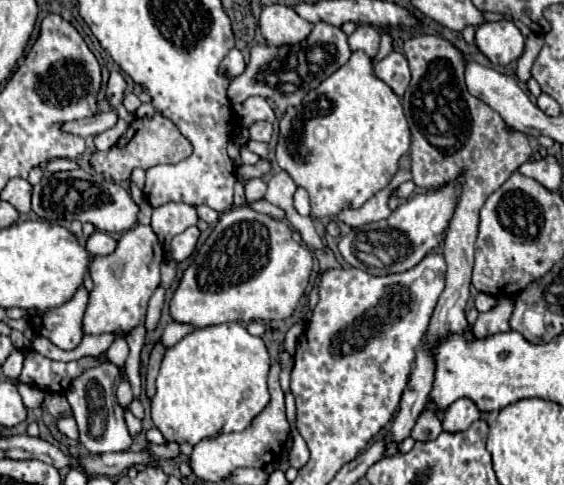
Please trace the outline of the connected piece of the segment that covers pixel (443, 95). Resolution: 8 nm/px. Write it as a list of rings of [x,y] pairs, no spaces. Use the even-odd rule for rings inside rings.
[[[418,34],[404,42],[404,56],[408,58],[412,80],[404,92],[402,106],[412,132],[412,176],[414,184],[420,188],[438,188],[452,182],[462,170],[466,170],[466,180],[462,186],[462,196],[456,212],[450,220],[444,238],[444,258],[446,258],[446,288],[438,298],[436,310],[432,314],[426,340],[416,354],[414,370],[400,398],[400,410],[392,422],[392,448],[386,456],[396,454],[396,440],[410,436],[416,416],[424,410],[436,372],[434,348],[444,336],[460,334],[468,330],[464,306],[470,296],[470,274],[474,264],[474,242],[478,234],[478,212],[486,198],[508,180],[508,176],[524,162],[528,162],[532,148],[522,132],[508,132],[504,120],[480,98],[472,96],[464,84],[464,56],[446,38]]]

